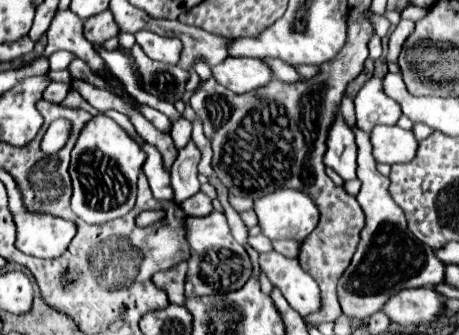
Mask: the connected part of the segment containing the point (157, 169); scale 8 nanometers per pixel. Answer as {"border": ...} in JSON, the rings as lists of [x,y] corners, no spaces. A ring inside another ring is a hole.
{"border":[[[144,142],[140,144],[140,148],[146,152],[146,162],[144,162],[144,174],[148,178],[148,184],[150,184],[150,190],[154,194],[154,198],[158,200],[172,200],[172,186],[170,186],[170,172],[164,168],[162,164],[162,156],[160,152]]]}

